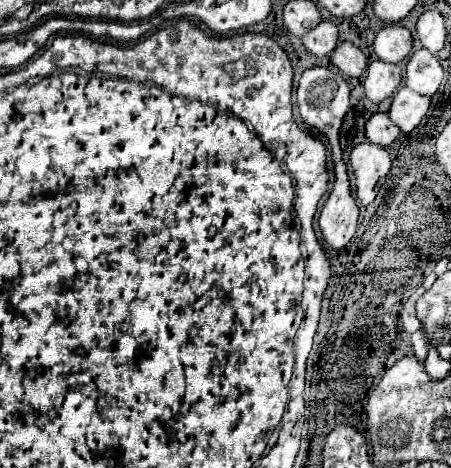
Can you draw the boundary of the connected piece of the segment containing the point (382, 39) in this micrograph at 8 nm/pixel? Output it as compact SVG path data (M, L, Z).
M397 25L383 27L373 43L373 49L381 61L387 63L401 63L413 47L413 35L407 27L395 29Z

